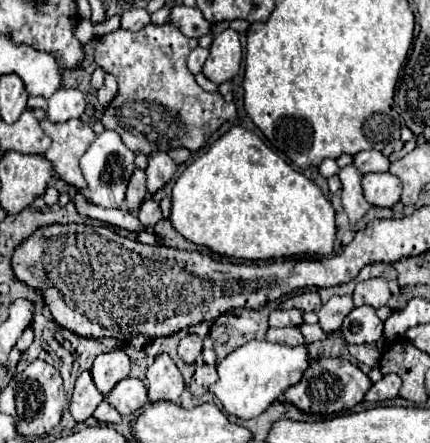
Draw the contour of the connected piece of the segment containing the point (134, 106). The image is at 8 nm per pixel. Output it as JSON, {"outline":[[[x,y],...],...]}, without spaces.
{"outline":[[[172,23],[160,27],[148,25],[136,33],[118,29],[96,43],[96,65],[114,75],[118,81],[118,97],[110,103],[110,107],[104,109],[102,123],[106,129],[116,131],[130,151],[140,151],[144,155],[152,151],[170,151],[174,147],[198,151],[206,145],[212,131],[216,131],[224,121],[236,117],[234,103],[226,103],[218,93],[208,93],[200,89],[194,81],[194,75],[188,71],[186,59],[196,45],[196,39],[186,37]]]}

